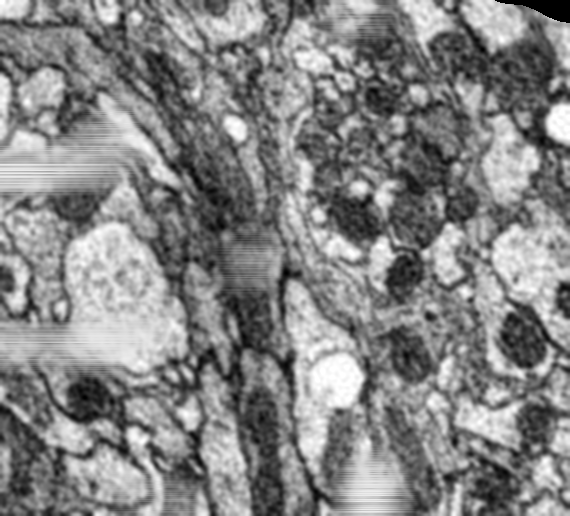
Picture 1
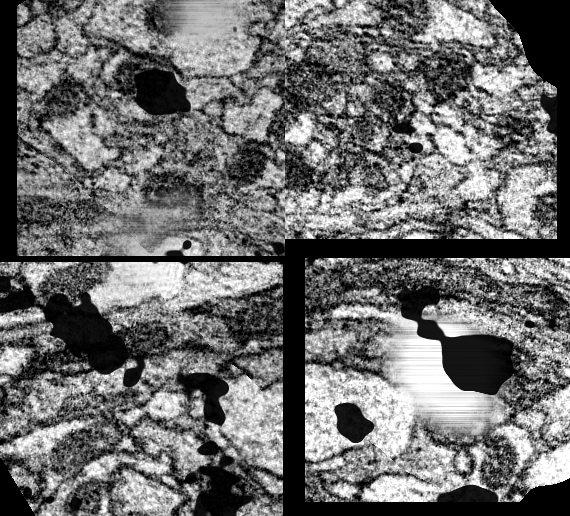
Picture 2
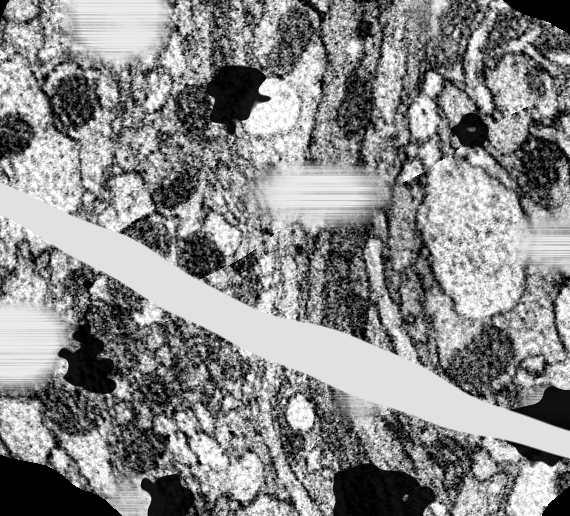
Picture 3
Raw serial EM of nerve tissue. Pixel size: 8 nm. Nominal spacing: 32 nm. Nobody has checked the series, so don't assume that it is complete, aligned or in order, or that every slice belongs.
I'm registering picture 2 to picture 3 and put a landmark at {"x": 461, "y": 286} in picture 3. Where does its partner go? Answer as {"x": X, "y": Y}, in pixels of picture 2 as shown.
{"x": 380, "y": 398}

